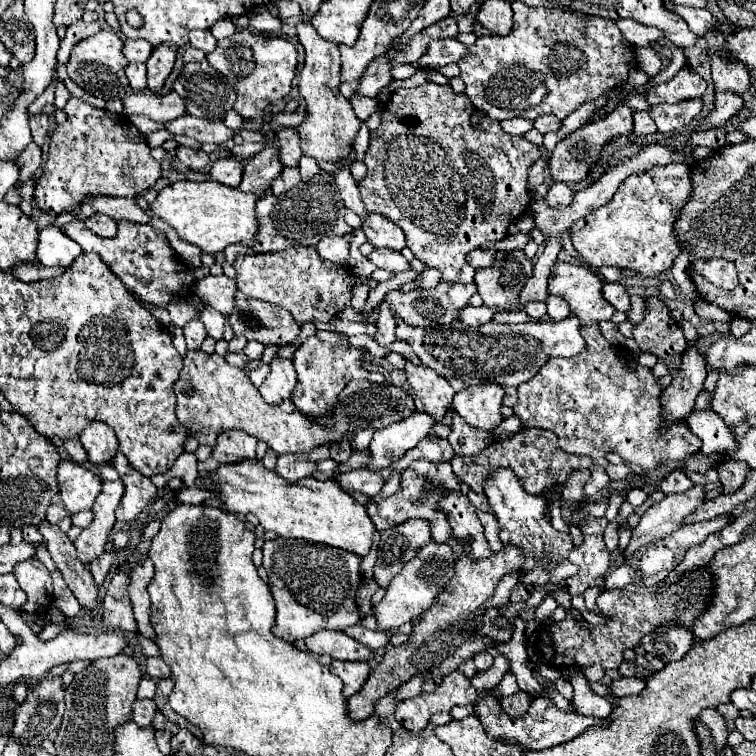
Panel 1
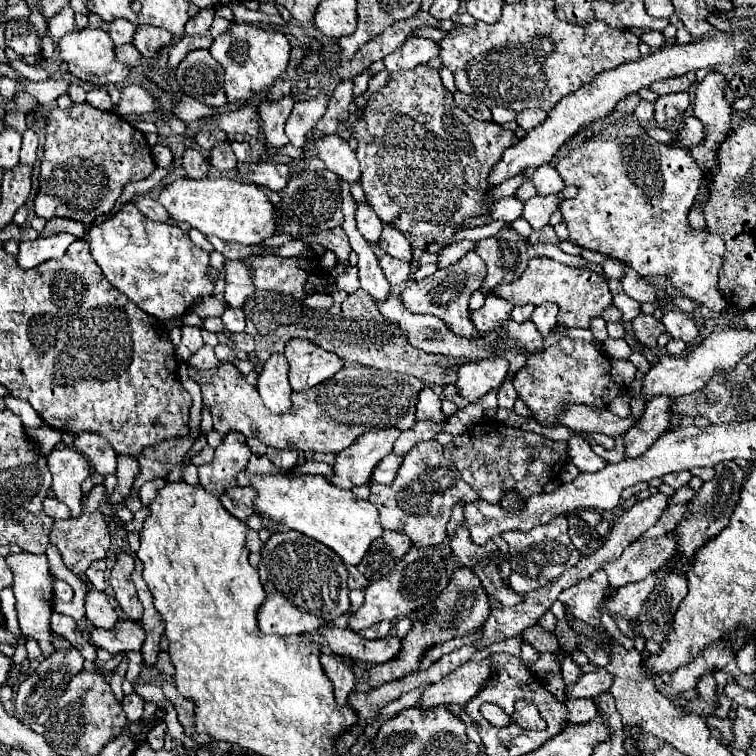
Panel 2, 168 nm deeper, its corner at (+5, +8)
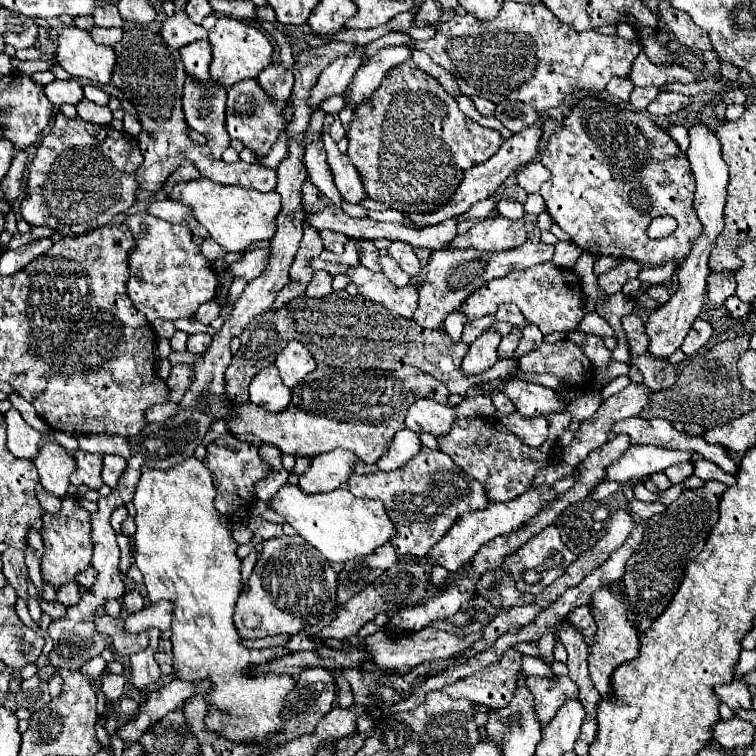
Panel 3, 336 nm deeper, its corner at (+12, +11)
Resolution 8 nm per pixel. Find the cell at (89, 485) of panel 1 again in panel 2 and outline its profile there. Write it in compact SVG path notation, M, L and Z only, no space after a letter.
M57 448L47 456L47 466L53 474L51 490L55 498L69 506L73 516L81 512L81 482L91 474L91 466L85 456L71 448Z

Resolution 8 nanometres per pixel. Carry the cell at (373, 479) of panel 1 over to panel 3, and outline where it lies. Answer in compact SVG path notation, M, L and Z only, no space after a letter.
M402 429L400 433L394 435L390 449L380 457L380 461L376 461L376 465L380 471L394 471L408 463L418 451L420 451L418 435L412 433L410 429Z

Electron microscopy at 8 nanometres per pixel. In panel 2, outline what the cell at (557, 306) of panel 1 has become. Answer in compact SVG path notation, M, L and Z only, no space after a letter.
M543 304L543 306L535 308L531 320L533 320L533 324L537 326L537 330L539 330L541 336L549 336L549 334L555 330L555 326L557 326L555 316L557 316L555 304Z

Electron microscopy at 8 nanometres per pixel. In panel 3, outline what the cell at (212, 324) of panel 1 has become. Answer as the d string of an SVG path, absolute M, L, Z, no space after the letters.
M196 333L196 335L190 335L188 351L190 351L190 353L204 353L204 351L208 349L210 343L212 343L212 335L208 335L208 333Z

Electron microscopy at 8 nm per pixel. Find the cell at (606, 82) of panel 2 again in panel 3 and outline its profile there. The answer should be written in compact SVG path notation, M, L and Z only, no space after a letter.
M540 117L540 119L538 119L534 125L530 125L528 129L522 129L520 133L514 133L510 139L506 139L506 141L502 143L502 147L500 147L488 161L484 161L484 163L474 165L472 169L468 169L468 173L464 175L464 179L462 179L460 187L456 189L454 197L452 197L444 207L440 207L440 209L434 211L434 213L428 213L428 215L416 215L416 213L414 213L414 215L408 215L408 217L410 217L416 225L422 225L422 227L426 227L426 225L438 225L438 223L442 223L442 221L446 221L446 219L450 219L450 217L456 217L456 215L466 213L476 201L494 195L496 189L506 181L506 177L514 175L514 173L518 171L518 167L528 165L528 163L538 155L538 143L540 143L540 137L542 137L542 125L544 125L544 121L546 121L546 117Z

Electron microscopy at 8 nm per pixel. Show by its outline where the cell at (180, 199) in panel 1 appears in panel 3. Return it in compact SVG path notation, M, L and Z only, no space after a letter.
M200 177L196 181L174 185L168 199L188 205L188 209L192 209L192 217L196 217L196 221L204 225L212 239L226 251L244 253L250 245L262 239L272 239L276 233L276 215L280 211L280 195L276 191L260 193L240 185L220 185Z

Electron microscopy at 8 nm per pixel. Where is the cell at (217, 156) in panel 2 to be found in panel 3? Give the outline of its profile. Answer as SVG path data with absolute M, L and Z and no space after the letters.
M192 79L184 85L184 117L186 123L206 137L206 145L214 159L222 159L222 153L230 145L230 137L224 127L224 107L226 91L216 87L216 83L200 85Z

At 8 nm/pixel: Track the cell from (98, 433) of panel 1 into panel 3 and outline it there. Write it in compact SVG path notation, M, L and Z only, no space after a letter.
M82 449L74 451L74 459L78 463L76 473L72 473L70 481L78 487L78 485L88 485L90 489L100 489L104 485L102 481L102 455L98 453L86 453Z

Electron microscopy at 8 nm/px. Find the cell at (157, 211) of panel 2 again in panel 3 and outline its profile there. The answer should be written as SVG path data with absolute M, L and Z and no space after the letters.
M156 199L148 205L148 213L158 217L158 219L164 219L168 223L182 223L182 221L188 221L188 227L196 233L198 229L198 223L190 217L190 211L188 207L176 203L176 201L170 201L170 199Z

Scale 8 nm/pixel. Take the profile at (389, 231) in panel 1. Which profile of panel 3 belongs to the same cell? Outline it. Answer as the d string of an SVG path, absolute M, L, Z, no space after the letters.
M392 241L386 251L388 251L388 255L390 255L410 277L412 277L412 275L418 275L418 271L420 271L420 261L418 261L414 249L412 249L408 243L404 243L404 241Z

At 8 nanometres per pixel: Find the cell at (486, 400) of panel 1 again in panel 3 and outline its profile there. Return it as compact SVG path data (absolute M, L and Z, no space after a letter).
M492 329L484 331L472 345L468 355L464 357L460 371L464 375L480 375L484 371L488 371L490 367L494 367L498 363L498 343L500 343L500 335Z

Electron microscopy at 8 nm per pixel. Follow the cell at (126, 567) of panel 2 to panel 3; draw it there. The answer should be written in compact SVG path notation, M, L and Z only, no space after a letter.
M132 589L132 591L124 591L122 601L124 601L124 607L126 607L128 613L138 613L138 611L144 607L142 595L140 595L138 591L134 591L134 589Z

